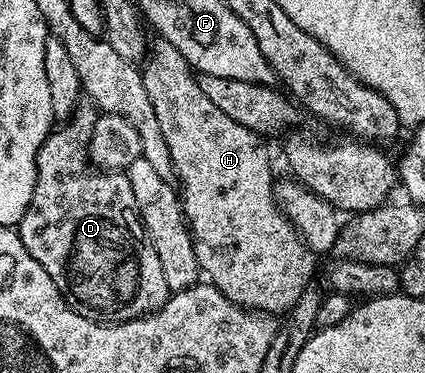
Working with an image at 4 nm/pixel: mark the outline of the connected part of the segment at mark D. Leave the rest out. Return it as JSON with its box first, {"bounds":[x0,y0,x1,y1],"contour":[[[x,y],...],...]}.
{"bounds":[18,102,170,323],"contour":[[[81,102],[67,122],[57,126],[46,141],[42,141],[42,149],[38,149],[36,158],[34,193],[18,230],[22,245],[26,245],[26,253],[50,273],[50,281],[54,281],[62,297],[79,315],[98,323],[125,323],[151,315],[166,305],[170,292],[158,253],[154,253],[140,223],[127,174],[124,171],[101,171],[91,166],[86,158],[97,114],[97,108],[91,102]]]}

